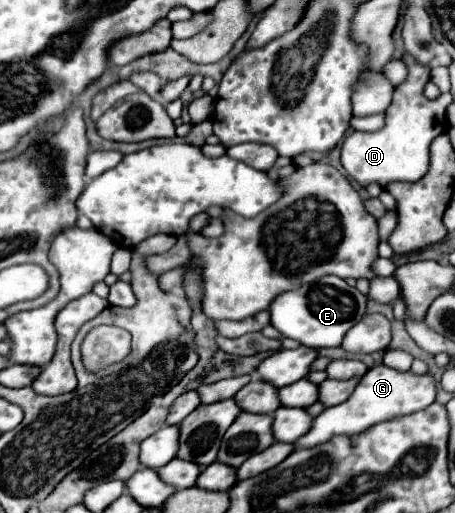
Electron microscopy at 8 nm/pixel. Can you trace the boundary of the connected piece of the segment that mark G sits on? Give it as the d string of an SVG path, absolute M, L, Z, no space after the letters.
M379 364L379 366L373 366L371 370L367 370L367 374L361 378L357 388L353 390L353 394L343 404L325 408L313 420L313 428L309 430L309 434L305 434L299 442L295 442L295 446L307 448L307 446L323 444L337 434L359 434L359 432L367 430L367 426L373 426L387 418L413 414L417 410L427 408L433 402L435 402L435 380L429 372L425 372L425 374L413 374L411 370L399 372L395 368Z

